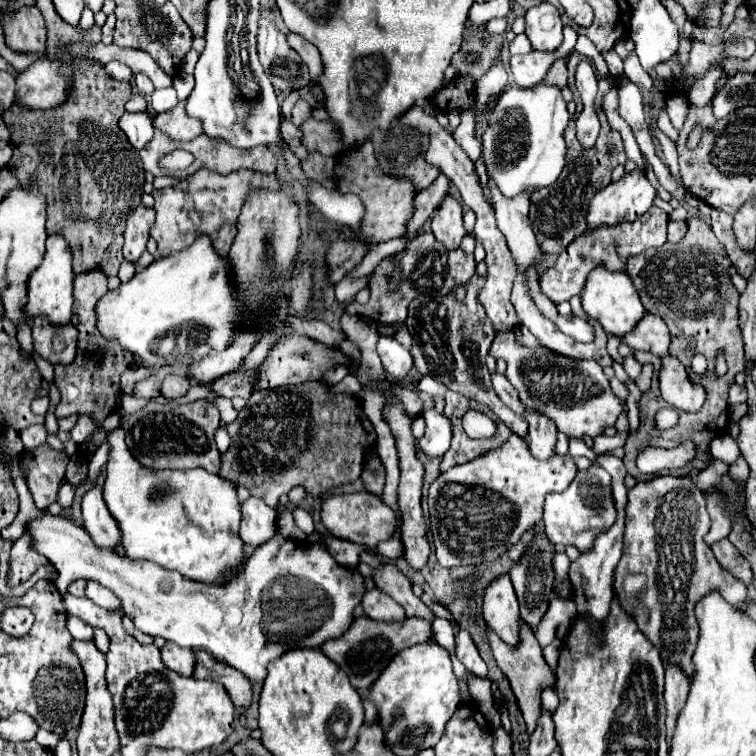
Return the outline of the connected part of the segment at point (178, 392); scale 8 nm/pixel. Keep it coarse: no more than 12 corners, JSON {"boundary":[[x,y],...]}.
{"boundary":[[168,374],[162,396],[174,398],[186,394],[192,386],[188,374]]}

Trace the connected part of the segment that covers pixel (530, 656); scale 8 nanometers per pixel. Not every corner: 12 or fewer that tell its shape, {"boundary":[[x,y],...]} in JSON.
{"boundary":[[520,620],[508,648],[488,628],[498,668],[510,680],[528,734],[540,716],[540,692],[554,684],[534,632]]}

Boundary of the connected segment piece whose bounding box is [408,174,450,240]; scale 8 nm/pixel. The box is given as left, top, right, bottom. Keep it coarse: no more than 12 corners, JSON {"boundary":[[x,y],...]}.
{"boundary":[[440,174],[416,194],[414,214],[408,222],[408,240],[440,208],[450,192]]}

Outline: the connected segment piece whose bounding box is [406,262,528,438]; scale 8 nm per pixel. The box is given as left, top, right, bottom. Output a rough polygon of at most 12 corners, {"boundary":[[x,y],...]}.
{"boundary":[[484,262],[448,296],[412,300],[406,328],[420,374],[484,402],[514,434],[492,388],[496,332],[478,302]]}

